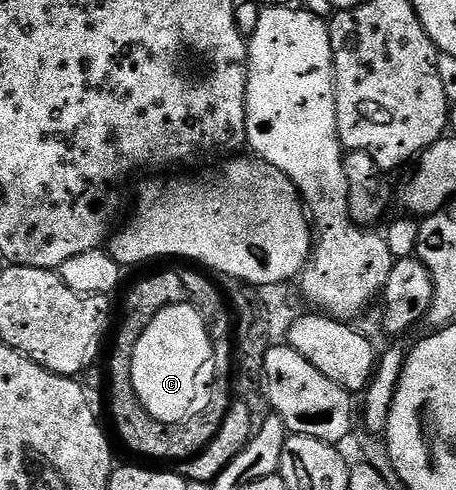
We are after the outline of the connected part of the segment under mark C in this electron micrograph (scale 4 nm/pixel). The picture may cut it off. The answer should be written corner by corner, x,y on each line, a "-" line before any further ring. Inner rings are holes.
174,305
159,310
159,314
147,324
147,330
139,336
131,356
131,378
137,399
141,399
145,411
149,411
153,419
166,425
184,424
184,414
190,408
194,396
194,377
203,362
210,359
212,351
209,335
194,305

